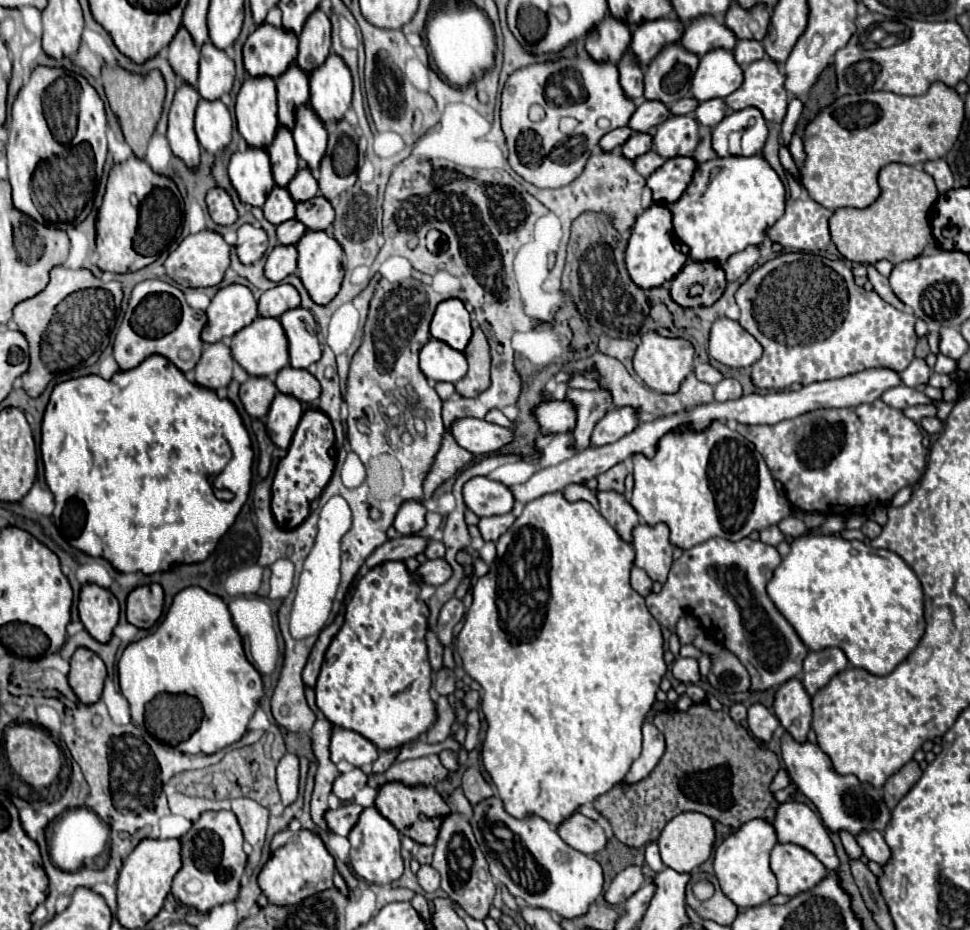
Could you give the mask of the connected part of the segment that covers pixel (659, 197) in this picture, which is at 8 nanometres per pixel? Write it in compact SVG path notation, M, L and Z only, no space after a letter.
M691 156L669 158L659 170L655 170L655 174L647 178L647 186L653 190L653 200L665 204L677 202L693 178L695 166L697 162Z

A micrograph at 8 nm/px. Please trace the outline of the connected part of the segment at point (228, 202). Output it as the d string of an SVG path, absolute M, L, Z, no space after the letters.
M213 188L207 192L207 208L217 224L231 226L237 220L237 210L231 196L223 188Z

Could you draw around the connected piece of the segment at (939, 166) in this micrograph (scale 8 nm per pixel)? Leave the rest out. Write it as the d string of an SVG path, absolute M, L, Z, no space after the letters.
M931 160L923 168L925 168L927 174L933 176L939 194L945 194L947 190L953 188L953 174L951 174L951 170L949 170L945 160Z

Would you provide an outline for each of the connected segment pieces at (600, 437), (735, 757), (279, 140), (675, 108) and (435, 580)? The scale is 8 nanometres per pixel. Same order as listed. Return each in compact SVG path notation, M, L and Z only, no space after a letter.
M633 406L613 408L595 424L591 444L603 446L603 444L617 442L625 434L633 432L637 424L639 424L639 412Z
M699 702L685 712L679 710L659 712L655 714L653 724L663 732L667 744L667 750L661 762L655 766L655 770L645 780L633 786L617 784L607 794L595 800L597 812L609 820L617 840L621 840L627 846L645 846L649 842L655 842L665 824L675 814L685 810L701 812L725 826L731 826L733 830L755 818L763 818L767 822L775 820L779 802L773 798L769 786L779 770L779 758L775 752L765 748L757 738L753 738L747 728L735 724L727 712L715 712L709 708L707 702Z
M279 126L279 134L275 134L275 142L271 144L269 154L277 186L287 186L299 170L299 156L291 130L283 130L283 126Z
M681 98L679 102L675 102L675 104L671 106L671 112L677 114L677 116L693 114L693 112L697 110L697 106L699 106L699 100L695 100L695 98Z
M439 558L439 560L425 560L417 572L415 578L419 584L429 584L429 586L439 586L443 582L447 582L451 576L451 566Z

